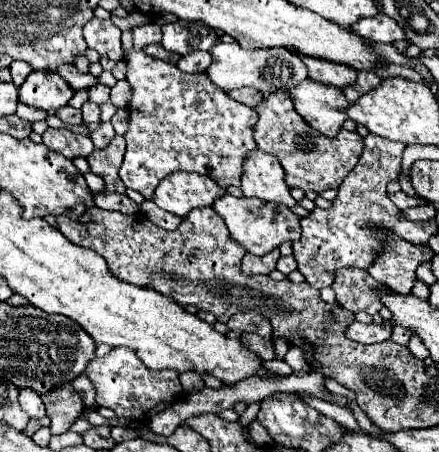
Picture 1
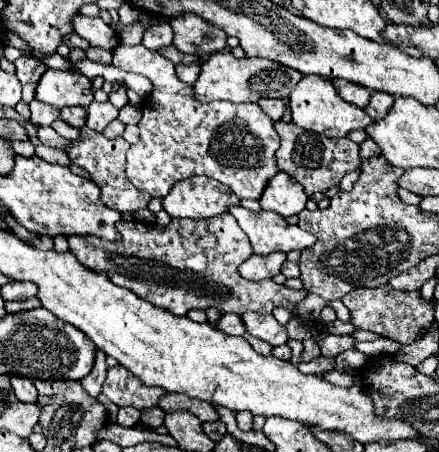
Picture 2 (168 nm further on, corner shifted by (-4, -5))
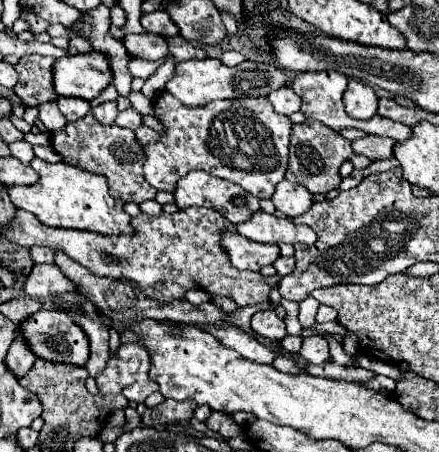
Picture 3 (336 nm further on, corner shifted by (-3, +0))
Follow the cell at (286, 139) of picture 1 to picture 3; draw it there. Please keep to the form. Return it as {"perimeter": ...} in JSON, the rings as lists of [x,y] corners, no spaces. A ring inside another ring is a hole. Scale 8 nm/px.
{"perimeter":[[[308,120],[306,124],[296,124],[292,128],[292,142],[290,142],[290,166],[286,170],[286,180],[306,186],[312,194],[326,194],[330,190],[336,190],[342,182],[340,178],[340,164],[348,160],[352,154],[350,142],[342,138],[332,128],[322,126],[316,120]]]}

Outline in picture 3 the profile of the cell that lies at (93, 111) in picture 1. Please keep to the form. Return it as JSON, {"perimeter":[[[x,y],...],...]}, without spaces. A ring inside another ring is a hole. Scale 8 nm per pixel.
{"perimeter":[[[104,102],[96,108],[92,108],[92,114],[96,116],[98,122],[102,124],[114,124],[116,116],[118,116],[118,108],[116,108],[116,102]]]}

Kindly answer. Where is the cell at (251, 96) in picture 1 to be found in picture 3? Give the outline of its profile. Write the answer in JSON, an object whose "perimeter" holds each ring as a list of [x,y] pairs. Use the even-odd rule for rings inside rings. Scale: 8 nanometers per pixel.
{"perimeter":[[[284,86],[282,90],[274,90],[272,94],[268,94],[268,100],[272,102],[272,106],[278,114],[286,114],[286,116],[298,112],[300,104],[302,104],[290,86]]]}

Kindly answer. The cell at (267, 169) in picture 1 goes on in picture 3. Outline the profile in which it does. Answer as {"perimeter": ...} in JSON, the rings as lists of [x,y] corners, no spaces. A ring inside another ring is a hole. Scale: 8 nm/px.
{"perimeter":[[[284,180],[276,188],[272,202],[274,202],[276,210],[280,210],[282,214],[286,214],[288,218],[296,218],[298,214],[304,214],[312,206],[314,196],[304,186]]]}

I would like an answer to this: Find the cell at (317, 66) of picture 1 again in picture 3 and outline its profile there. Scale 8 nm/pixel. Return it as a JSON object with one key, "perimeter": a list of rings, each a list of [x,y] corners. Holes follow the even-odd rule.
{"perimeter":[[[350,80],[348,88],[344,92],[344,110],[350,118],[356,120],[370,120],[376,114],[376,106],[378,106],[378,96],[374,94],[374,90],[358,80]]]}

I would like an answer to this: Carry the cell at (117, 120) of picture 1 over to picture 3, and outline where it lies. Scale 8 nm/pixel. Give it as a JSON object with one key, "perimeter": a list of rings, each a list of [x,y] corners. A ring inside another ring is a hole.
{"perimeter":[[[140,126],[136,132],[136,140],[140,142],[140,144],[150,144],[150,142],[158,142],[158,132],[154,132],[152,128],[148,128],[148,126]]]}

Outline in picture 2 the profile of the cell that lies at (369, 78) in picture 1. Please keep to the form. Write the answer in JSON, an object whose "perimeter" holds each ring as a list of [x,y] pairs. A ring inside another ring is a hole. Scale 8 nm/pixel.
{"perimeter":[[[373,91],[371,93],[371,99],[369,99],[369,105],[365,107],[365,113],[371,115],[373,119],[381,119],[387,115],[387,109],[393,105],[395,97],[389,95],[389,93],[381,93],[381,91]]]}

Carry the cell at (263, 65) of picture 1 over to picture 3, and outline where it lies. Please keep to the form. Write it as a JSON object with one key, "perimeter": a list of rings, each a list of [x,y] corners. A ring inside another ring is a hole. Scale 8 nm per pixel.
{"perimeter":[[[204,58],[204,60],[178,62],[176,68],[174,68],[172,78],[164,86],[164,92],[172,94],[184,106],[206,106],[212,100],[268,96],[272,90],[278,90],[282,86],[286,86],[286,76],[280,70],[276,70],[274,66],[246,60],[236,68],[228,68],[216,58]]]}

